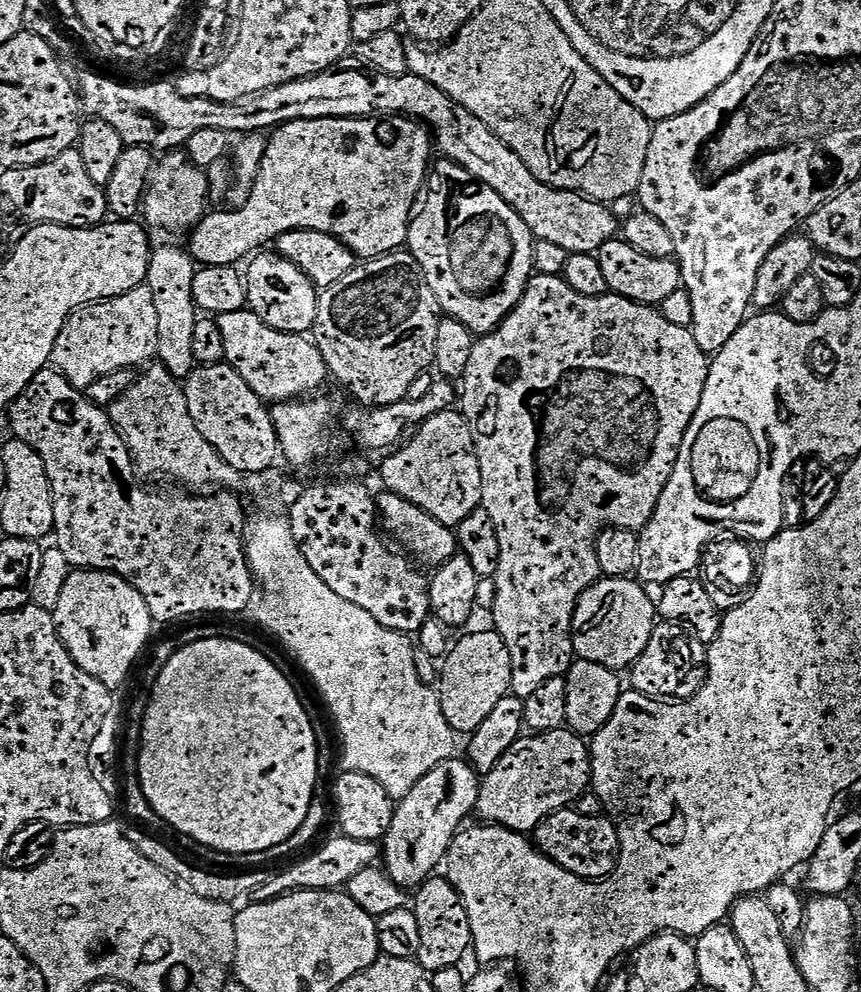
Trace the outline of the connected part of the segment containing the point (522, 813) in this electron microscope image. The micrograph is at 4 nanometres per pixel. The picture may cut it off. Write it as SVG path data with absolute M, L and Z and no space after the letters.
M567 727L553 732L528 734L516 740L506 754L481 779L480 793L476 798L475 815L480 815L485 825L508 828L512 832L530 834L547 816L561 812L563 808L575 805L583 792L589 791L592 782L592 760L585 737L577 736Z

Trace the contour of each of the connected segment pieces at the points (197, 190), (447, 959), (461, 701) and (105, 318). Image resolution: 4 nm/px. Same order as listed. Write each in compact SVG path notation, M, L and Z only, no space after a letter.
M172 150L153 163L148 185L144 191L143 219L149 229L188 228L199 225L206 215L208 204L208 180L205 169L197 168L187 155Z
M436 874L415 889L414 896L416 904L413 903L411 909L418 920L419 935L415 963L428 974L457 967L472 946L470 918L458 890L443 875Z
M495 630L472 632L462 637L457 644L455 641L443 661L438 676L440 709L453 733L470 734L482 726L494 706L498 706L498 702L509 695L511 687L510 650L506 650L506 642L502 642Z
M147 286L130 290L112 300L101 300L99 304L90 304L74 312L64 323L64 329L54 342L51 363L55 371L61 372L74 387L87 390L90 382L98 382L106 374L114 374L123 368L139 369L139 364L156 360L158 350L158 309L154 307L154 298Z

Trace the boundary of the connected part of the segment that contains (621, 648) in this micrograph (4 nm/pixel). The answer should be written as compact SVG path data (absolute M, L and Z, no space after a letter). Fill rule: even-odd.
M601 578L592 584L580 596L576 608L572 611L572 651L579 659L594 662L598 666L606 666L613 670L631 669L632 664L650 642L654 626L658 623L658 604L648 597L649 589L643 583L632 578L609 579Z

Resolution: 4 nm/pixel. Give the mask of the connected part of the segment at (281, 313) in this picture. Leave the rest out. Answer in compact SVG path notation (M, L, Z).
M275 250L257 251L247 264L247 307L256 318L279 332L311 333L316 326L318 289L310 282L310 278L306 278L306 274L302 274L294 262L282 258Z

